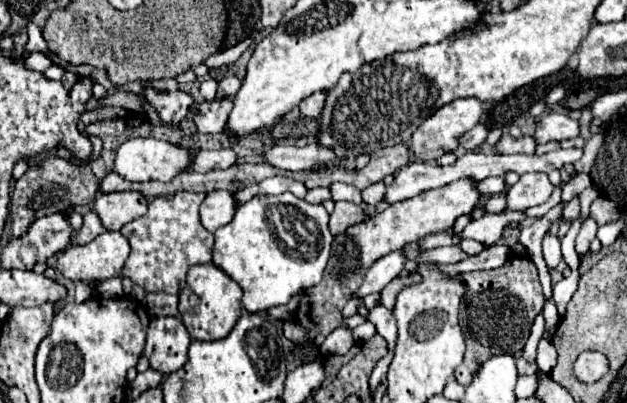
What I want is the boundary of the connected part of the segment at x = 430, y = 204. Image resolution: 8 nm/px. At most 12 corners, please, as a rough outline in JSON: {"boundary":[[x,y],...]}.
{"boundary":[[462,178],[390,204],[332,242],[294,320],[318,348],[378,258],[452,228],[480,192]]}

